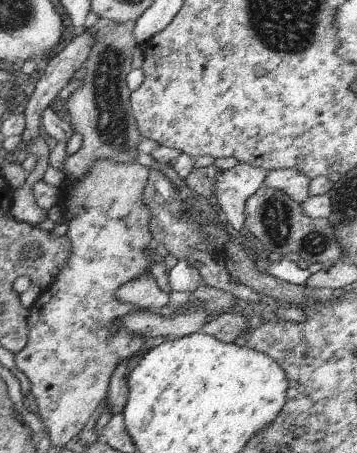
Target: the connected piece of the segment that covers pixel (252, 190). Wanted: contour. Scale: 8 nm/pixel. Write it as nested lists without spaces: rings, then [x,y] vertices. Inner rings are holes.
[[[237,164],[230,170],[219,172],[216,176],[214,196],[221,204],[223,217],[227,219],[233,228],[238,231],[245,226],[246,220],[246,201],[255,194],[263,185],[267,170],[253,166],[252,164]]]

